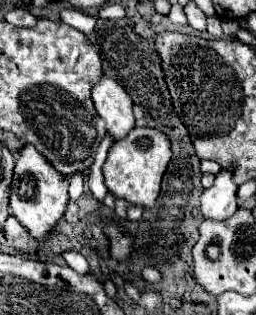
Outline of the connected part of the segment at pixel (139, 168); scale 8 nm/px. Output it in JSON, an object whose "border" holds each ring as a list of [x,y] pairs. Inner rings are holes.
{"border":[[[135,128],[125,136],[125,140],[115,142],[111,146],[107,162],[103,166],[105,186],[115,198],[127,200],[133,206],[153,208],[169,160],[171,160],[171,146],[165,134],[161,134],[155,128]]]}

